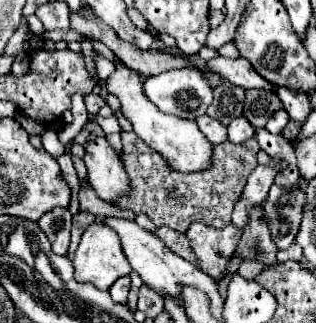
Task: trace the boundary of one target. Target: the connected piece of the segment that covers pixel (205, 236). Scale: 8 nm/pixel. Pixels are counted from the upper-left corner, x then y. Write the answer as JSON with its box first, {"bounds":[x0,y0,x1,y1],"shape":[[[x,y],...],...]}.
{"bounds":[187,222,241,280],"shape":[[[197,222],[187,230],[187,238],[199,258],[199,268],[221,280],[225,264],[241,240],[241,232],[239,228],[231,228],[231,224],[225,228],[213,228]]]}

